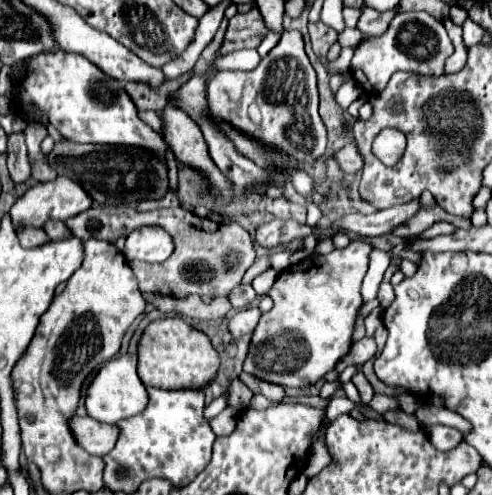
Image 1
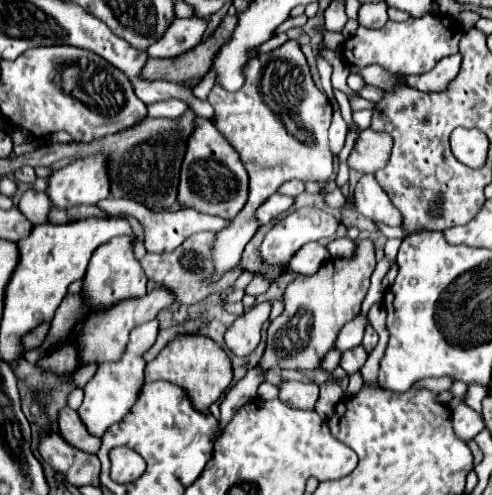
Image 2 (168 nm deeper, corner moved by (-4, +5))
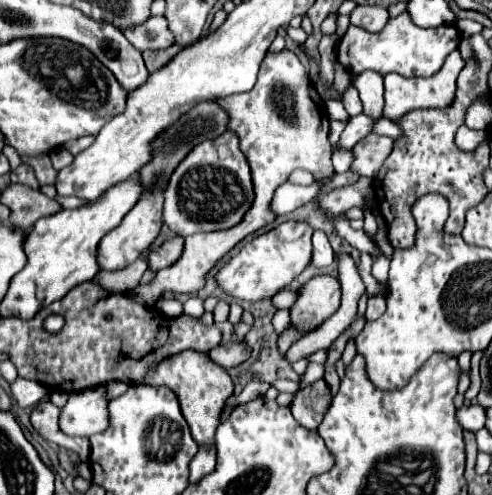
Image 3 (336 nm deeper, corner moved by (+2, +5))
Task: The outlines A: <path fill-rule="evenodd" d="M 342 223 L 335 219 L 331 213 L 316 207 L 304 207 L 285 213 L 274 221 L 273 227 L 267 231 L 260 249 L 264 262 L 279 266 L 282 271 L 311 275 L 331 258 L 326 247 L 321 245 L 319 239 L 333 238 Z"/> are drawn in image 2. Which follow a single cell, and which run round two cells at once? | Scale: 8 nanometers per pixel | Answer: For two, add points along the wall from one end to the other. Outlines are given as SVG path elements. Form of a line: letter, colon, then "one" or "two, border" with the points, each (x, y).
A: two, border (317, 242), (310, 241), (304, 244), (290, 258), (288, 269)

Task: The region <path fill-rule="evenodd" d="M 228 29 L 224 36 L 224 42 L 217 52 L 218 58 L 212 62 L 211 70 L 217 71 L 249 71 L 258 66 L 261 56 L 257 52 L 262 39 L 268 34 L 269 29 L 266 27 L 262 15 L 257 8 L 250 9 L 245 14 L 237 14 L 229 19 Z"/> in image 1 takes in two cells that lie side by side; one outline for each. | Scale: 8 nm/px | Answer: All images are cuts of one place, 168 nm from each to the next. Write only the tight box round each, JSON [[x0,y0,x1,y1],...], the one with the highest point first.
[[217,7,269,57],[211,49,261,71]]

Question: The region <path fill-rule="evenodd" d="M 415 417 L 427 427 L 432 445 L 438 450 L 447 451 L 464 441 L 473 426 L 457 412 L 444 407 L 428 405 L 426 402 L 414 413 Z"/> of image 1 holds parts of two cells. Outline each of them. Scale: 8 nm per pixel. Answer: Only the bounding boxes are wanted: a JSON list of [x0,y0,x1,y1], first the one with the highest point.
[[414,402,473,436],[427,425,464,451]]

